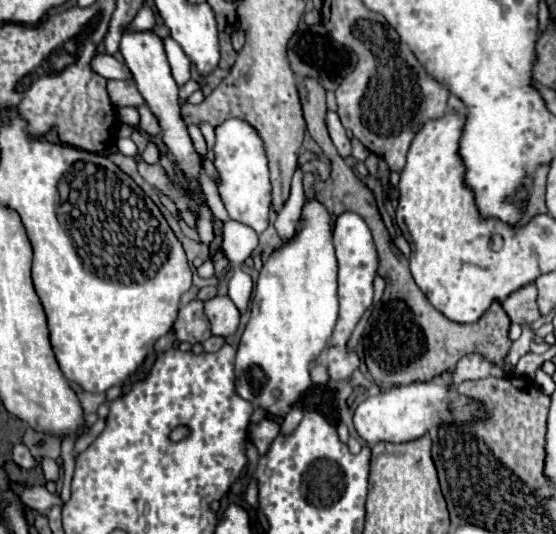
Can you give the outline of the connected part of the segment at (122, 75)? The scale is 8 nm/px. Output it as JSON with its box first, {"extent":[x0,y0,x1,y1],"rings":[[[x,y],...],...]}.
{"extent":[92,54,132,80],"rings":[[[96,54],[92,60],[92,68],[94,68],[94,72],[98,72],[104,78],[114,78],[114,80],[130,80],[132,78],[128,68],[122,62],[118,62],[114,56],[106,56],[106,54],[98,56]]]}

